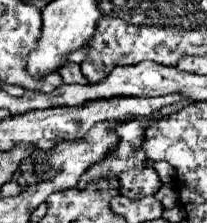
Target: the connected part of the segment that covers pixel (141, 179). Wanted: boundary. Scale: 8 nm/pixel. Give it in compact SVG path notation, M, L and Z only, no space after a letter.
M131 120L131 122L115 128L115 132L119 132L119 148L115 148L115 152L111 152L111 156L107 156L107 160L99 160L99 164L93 164L87 170L87 176L83 176L83 180L79 180L77 188L83 188L83 184L87 184L87 180L99 180L99 176L115 176L115 180L119 180L119 194L123 194L131 200L153 196L161 188L161 180L153 168L153 160L147 160L147 156L143 152L143 136L145 136L143 126L135 120Z

